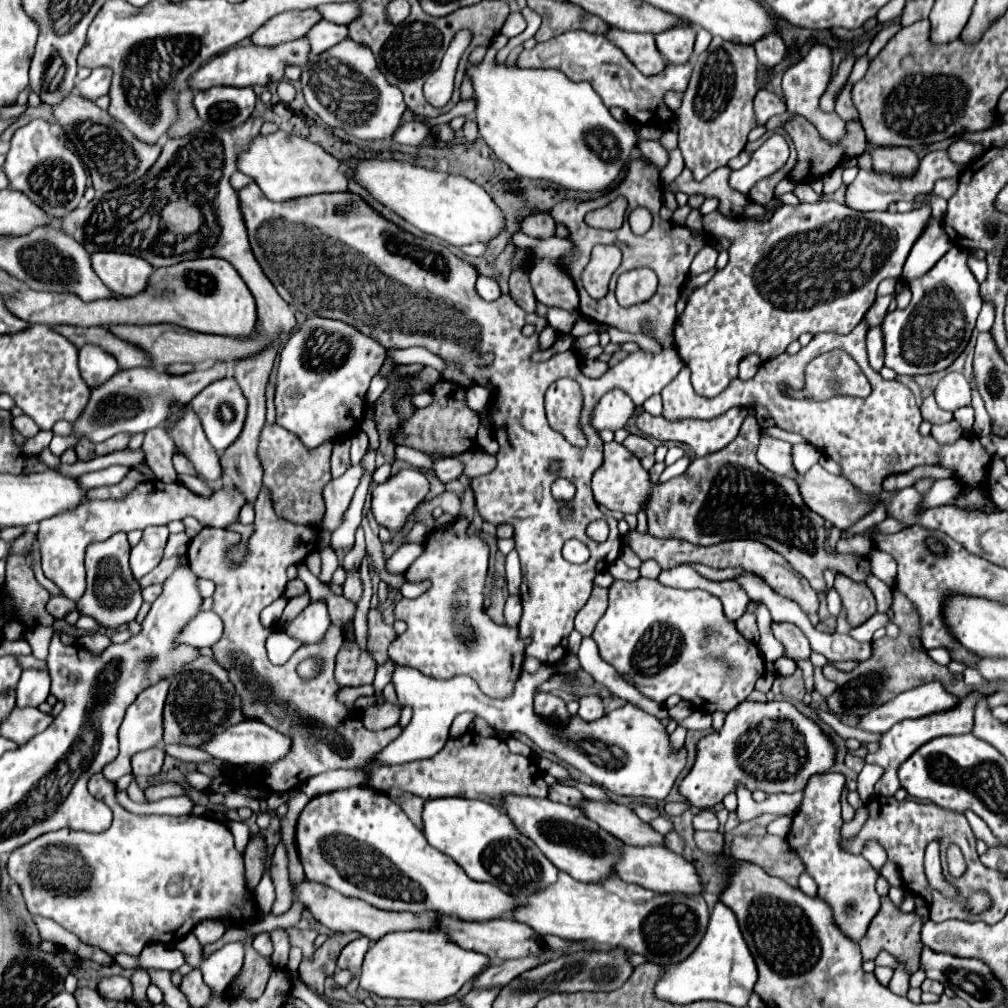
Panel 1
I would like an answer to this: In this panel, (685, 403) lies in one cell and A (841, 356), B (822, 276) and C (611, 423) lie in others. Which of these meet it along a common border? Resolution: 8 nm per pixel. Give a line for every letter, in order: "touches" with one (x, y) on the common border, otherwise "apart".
A: touches (837, 395)
B: touches (703, 395)
C: apart

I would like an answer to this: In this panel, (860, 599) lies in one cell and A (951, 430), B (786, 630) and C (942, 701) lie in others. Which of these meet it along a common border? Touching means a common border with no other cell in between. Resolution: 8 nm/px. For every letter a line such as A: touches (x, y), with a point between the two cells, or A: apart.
A: apart
B: apart
C: apart

